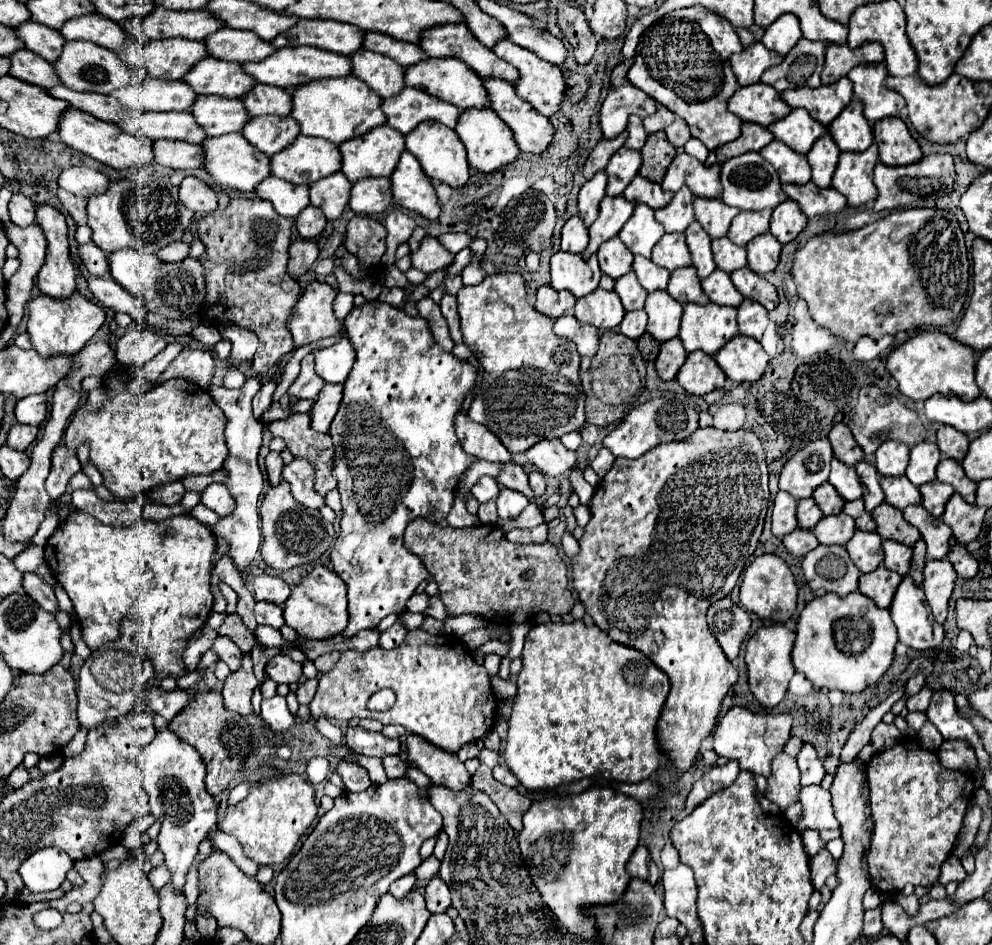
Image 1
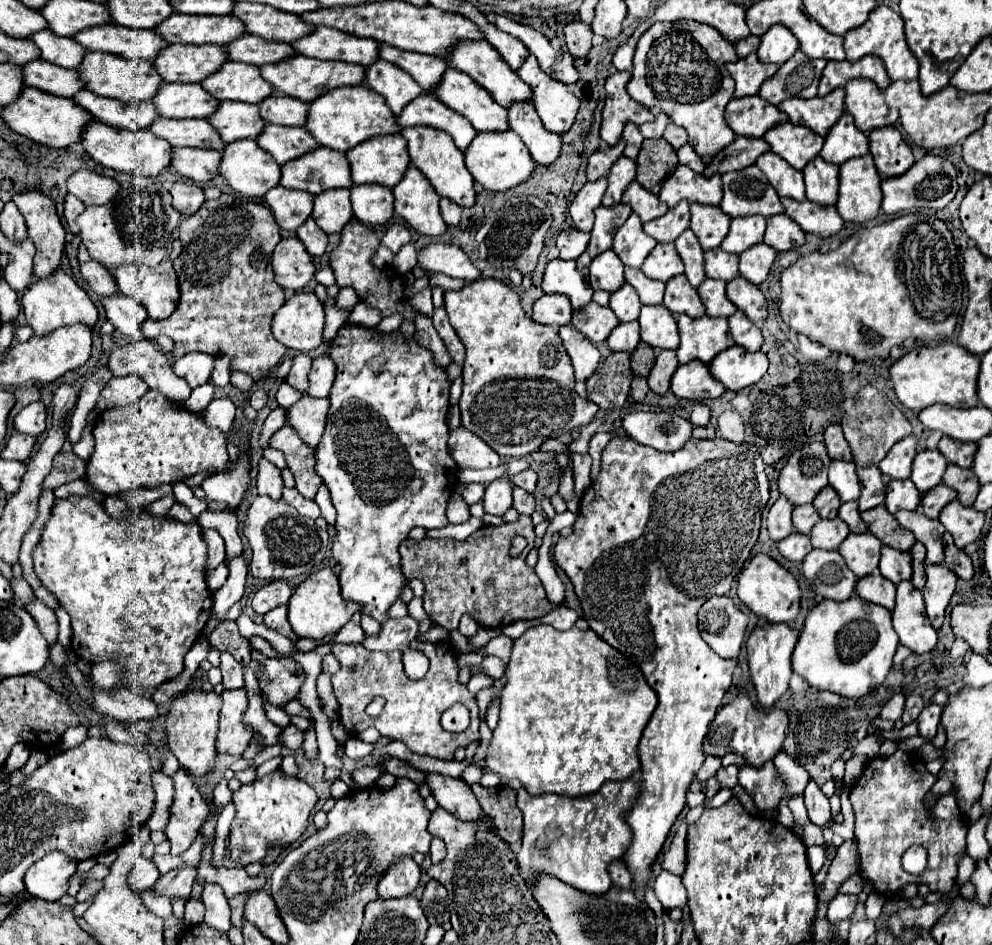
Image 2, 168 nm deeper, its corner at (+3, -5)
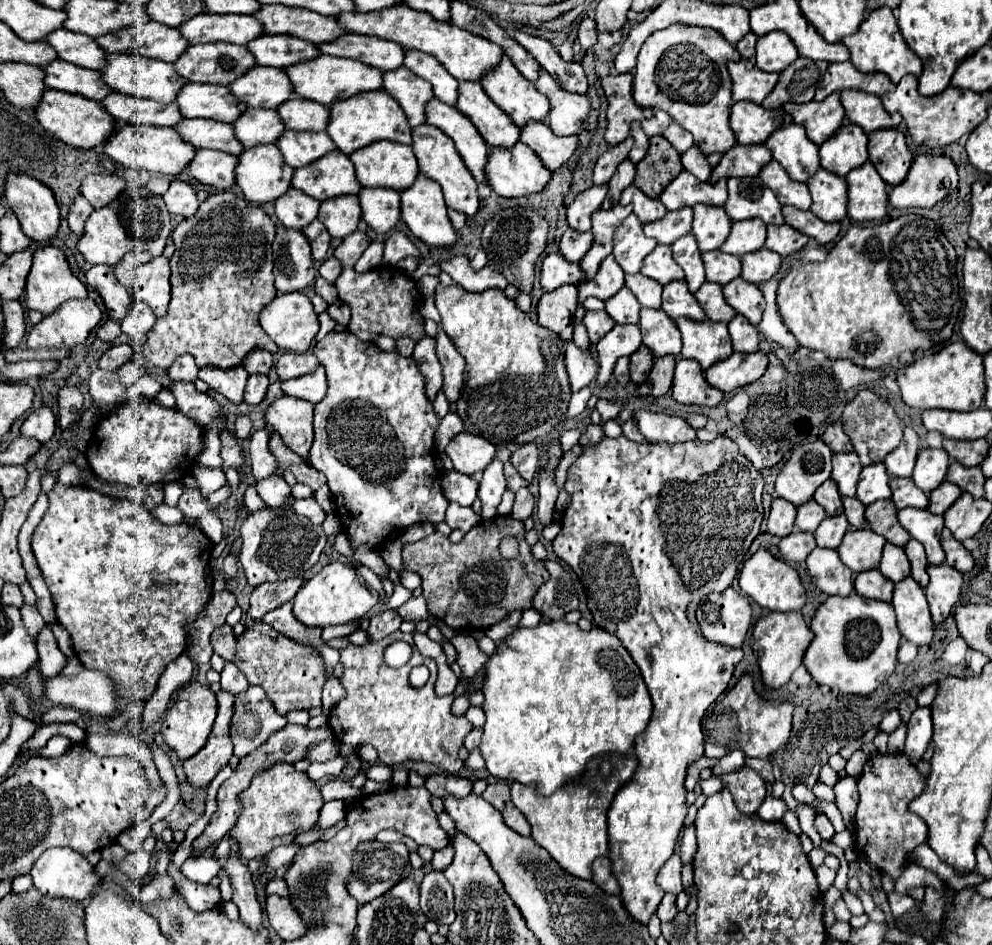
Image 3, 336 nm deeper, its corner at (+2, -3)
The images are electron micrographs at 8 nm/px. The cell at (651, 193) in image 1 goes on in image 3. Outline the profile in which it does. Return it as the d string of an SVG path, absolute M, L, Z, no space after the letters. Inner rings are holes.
M630 185L630 187L624 189L620 205L632 205L636 217L640 219L640 223L652 223L652 221L662 219L666 215L666 207L658 199L648 199L634 185Z

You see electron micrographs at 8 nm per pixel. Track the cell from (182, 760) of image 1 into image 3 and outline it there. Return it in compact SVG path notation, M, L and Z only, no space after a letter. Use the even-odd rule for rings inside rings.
M173 853L170 854L170 860L168 864L168 873L174 877L176 881L176 889L184 895L186 903L190 909L194 911L206 911L206 909L212 909L216 905L222 903L220 899L220 889L216 887L210 887L210 885L200 885L200 883L194 883L194 881L188 881L182 871L176 868L173 864Z

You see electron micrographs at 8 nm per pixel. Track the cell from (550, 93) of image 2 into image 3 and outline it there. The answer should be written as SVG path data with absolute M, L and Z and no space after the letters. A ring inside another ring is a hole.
M540 71L540 77L536 81L536 89L544 93L550 99L550 115L546 123L556 135L578 135L584 129L584 119L590 111L590 101L586 95L574 95L562 91L546 71Z

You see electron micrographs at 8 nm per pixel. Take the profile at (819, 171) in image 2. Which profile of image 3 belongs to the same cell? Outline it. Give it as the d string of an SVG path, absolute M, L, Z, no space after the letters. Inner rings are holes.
M818 169L808 181L812 195L810 211L826 223L842 221L846 217L846 181L834 173Z

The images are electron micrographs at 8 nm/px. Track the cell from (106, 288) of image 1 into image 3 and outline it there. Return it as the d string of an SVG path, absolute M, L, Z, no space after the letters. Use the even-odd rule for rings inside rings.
M134 299L122 321L122 331L130 339L138 339L146 335L154 327L154 323L156 323L156 315L150 311L150 307L146 307L146 303L142 303L140 299Z

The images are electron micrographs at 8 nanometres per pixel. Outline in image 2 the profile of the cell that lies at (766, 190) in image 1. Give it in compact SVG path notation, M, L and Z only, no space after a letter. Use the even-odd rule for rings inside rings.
M749 165L743 171L729 171L723 175L721 211L729 217L771 217L783 213L783 205L761 169Z

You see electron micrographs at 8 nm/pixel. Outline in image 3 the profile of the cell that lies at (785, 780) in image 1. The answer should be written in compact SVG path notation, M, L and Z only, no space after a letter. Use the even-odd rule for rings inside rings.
M744 767L730 775L718 775L722 785L734 795L734 803L738 803L738 811L746 815L754 815L766 797L766 787L762 777Z

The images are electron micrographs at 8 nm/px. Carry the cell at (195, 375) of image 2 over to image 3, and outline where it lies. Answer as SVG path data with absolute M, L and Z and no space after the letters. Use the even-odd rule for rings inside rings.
M182 355L178 357L170 367L168 367L168 379L170 381L190 381L194 383L198 379L198 367L194 363L192 355Z

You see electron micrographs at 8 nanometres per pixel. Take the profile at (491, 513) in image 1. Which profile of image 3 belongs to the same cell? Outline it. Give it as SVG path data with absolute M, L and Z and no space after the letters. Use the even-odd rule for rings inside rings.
M450 503L448 509L446 509L446 523L452 529L460 529L462 533L468 533L478 521L480 521L480 515L476 515L470 507Z

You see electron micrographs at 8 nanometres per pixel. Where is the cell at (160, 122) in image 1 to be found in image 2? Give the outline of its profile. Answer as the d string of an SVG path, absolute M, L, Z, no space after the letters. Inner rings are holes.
M159 117L149 131L173 147L195 147L199 149L212 149L221 151L223 141L217 133L213 133L213 127L209 125L207 119L163 119Z

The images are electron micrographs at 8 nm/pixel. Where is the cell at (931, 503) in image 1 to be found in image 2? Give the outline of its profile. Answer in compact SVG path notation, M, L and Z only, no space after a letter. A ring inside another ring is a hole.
M937 485L933 487L929 493L925 493L921 497L921 511L929 517L929 519L937 519L939 511L957 497L957 493L953 489L949 489L947 485Z

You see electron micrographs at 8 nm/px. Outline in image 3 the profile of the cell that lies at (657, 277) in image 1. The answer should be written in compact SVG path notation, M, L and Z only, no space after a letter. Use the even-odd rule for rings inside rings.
M636 273L636 275L626 275L626 287L634 293L634 297L642 307L648 307L648 309L660 307L662 285L658 281Z

